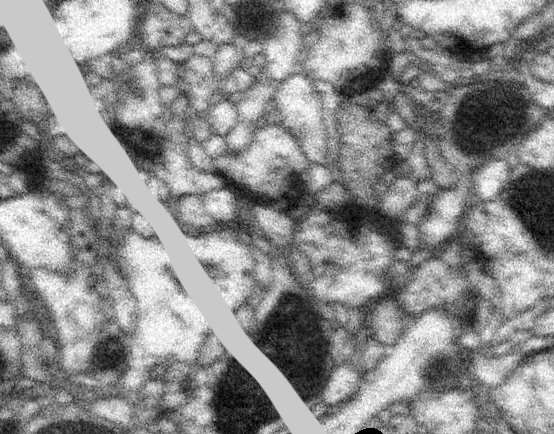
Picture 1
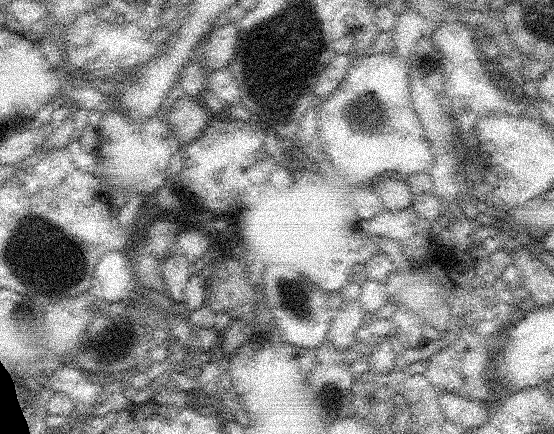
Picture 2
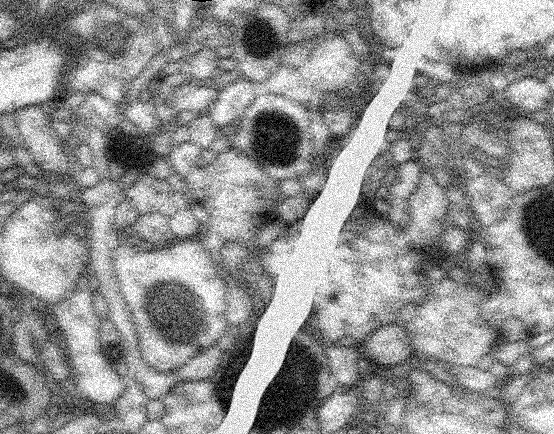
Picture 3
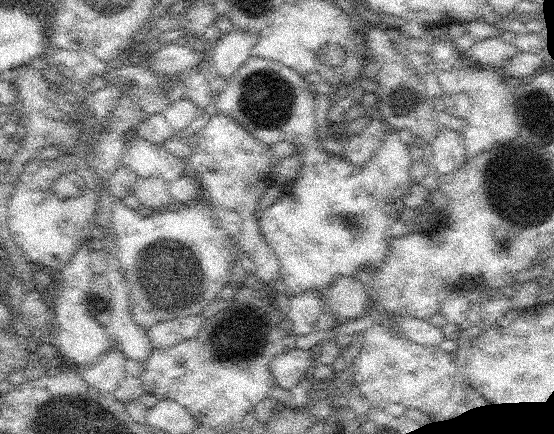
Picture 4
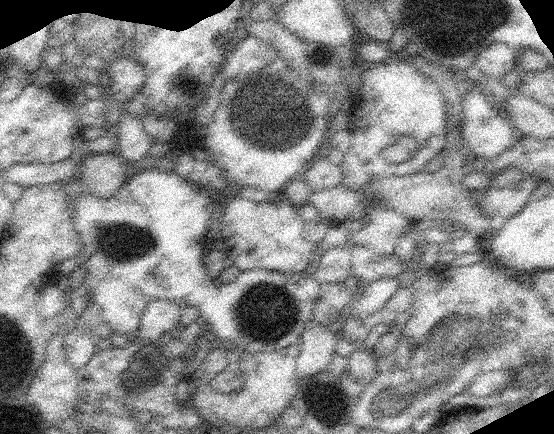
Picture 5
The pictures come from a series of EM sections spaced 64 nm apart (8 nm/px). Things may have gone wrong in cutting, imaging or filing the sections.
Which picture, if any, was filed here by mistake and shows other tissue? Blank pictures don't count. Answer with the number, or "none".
none

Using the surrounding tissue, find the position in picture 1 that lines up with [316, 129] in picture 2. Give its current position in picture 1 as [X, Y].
[260, 285]

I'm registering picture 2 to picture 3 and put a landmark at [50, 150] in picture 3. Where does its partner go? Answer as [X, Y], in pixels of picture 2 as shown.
[516, 259]

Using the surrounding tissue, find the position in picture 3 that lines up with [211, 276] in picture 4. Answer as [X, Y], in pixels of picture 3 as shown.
[219, 312]

